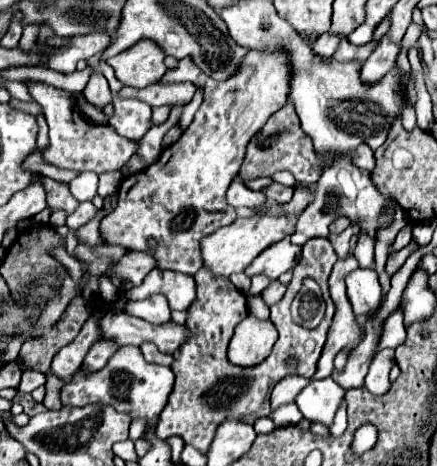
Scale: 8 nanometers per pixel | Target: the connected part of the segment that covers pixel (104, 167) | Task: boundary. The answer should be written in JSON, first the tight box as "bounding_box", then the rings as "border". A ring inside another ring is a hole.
{"bounding_box":[29,84,137,172],"border":[[[29,84],[29,92],[35,98],[37,104],[41,104],[47,124],[49,124],[49,144],[39,150],[43,160],[47,164],[53,164],[63,170],[91,170],[91,172],[109,172],[109,170],[121,170],[121,166],[135,154],[137,140],[129,140],[121,136],[119,132],[113,132],[109,124],[91,124],[83,118],[83,114],[73,108],[73,104],[67,98],[65,90],[57,90],[49,84]]]}

